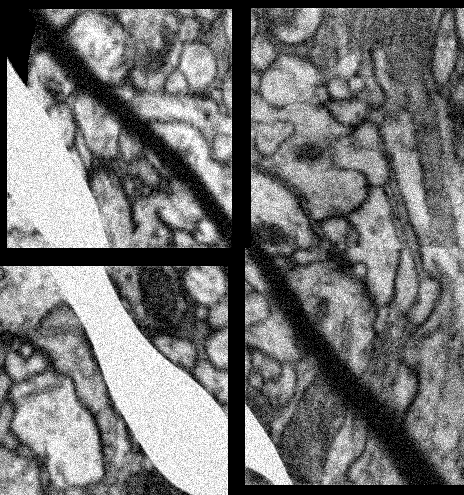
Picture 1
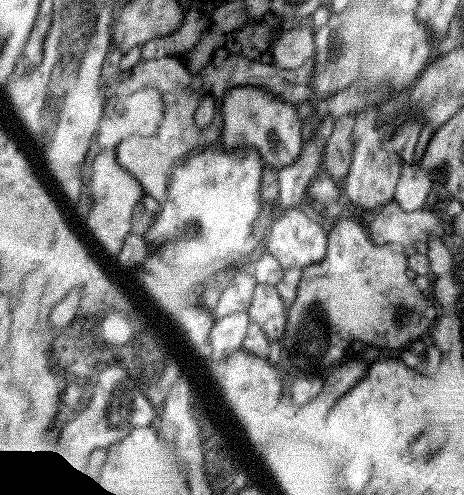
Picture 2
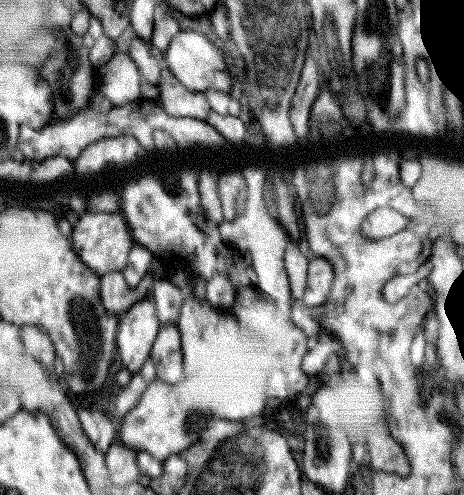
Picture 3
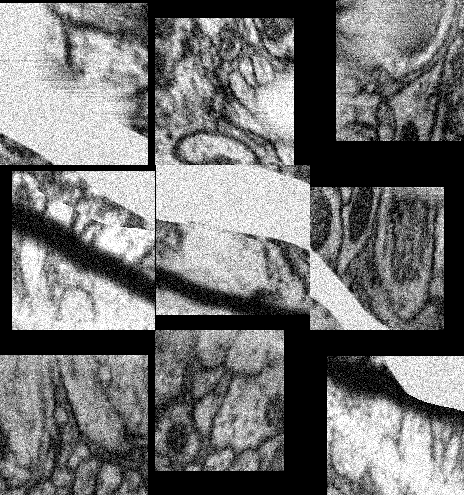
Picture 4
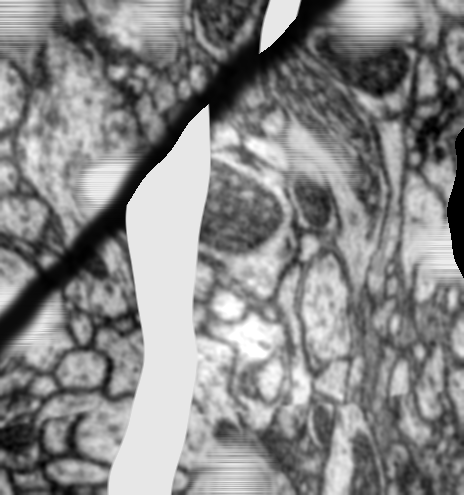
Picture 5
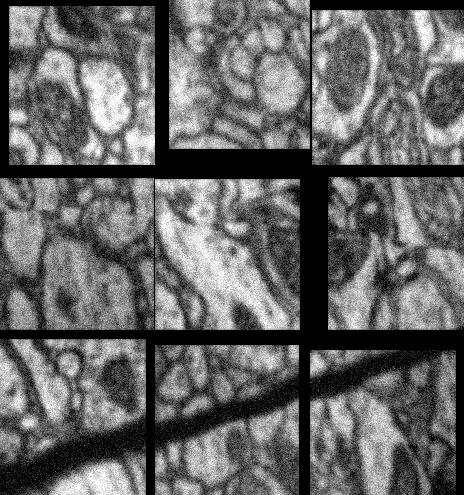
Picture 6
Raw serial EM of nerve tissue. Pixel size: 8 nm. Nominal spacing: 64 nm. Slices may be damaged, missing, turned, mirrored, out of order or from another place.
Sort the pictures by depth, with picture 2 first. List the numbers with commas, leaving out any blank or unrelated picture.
2, 1, 3, 4, 6, 5

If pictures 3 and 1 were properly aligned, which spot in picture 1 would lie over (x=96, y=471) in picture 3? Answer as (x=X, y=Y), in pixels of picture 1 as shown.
(x=116, y=442)

